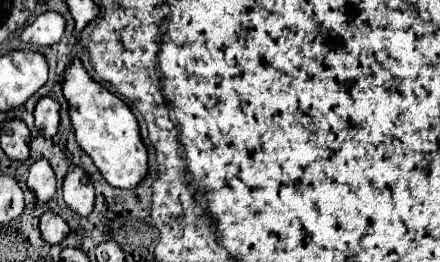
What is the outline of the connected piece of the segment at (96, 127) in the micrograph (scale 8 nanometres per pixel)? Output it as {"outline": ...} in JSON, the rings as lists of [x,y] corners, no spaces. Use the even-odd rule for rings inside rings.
{"outline":[[[75,60],[65,74],[63,94],[69,102],[69,116],[73,122],[77,142],[93,158],[103,178],[115,188],[137,188],[149,170],[149,154],[145,144],[141,142],[139,126],[129,106],[121,98],[111,94],[107,88],[103,88],[99,82],[93,82],[79,60]]]}

